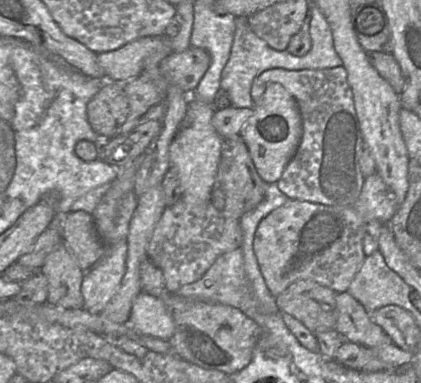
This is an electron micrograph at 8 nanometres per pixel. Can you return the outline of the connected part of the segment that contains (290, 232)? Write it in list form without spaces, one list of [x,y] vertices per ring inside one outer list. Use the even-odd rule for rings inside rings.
[[[375,172],[364,178],[363,187],[361,193],[356,200],[356,202],[349,206],[328,206],[324,204],[318,204],[308,201],[301,201],[297,199],[289,199],[283,205],[274,209],[269,213],[259,224],[259,227],[255,234],[254,239],[254,252],[261,270],[261,273],[264,277],[266,285],[271,293],[271,295],[276,298],[279,294],[284,292],[292,283],[299,280],[311,280],[317,282],[321,285],[327,286],[334,290],[336,293],[347,292],[351,283],[353,282],[355,276],[359,272],[366,254],[363,247],[363,238],[365,231],[370,223],[378,223],[380,225],[389,224],[390,220],[395,214],[398,208],[398,203],[395,198],[395,193],[385,184],[381,176]]]

